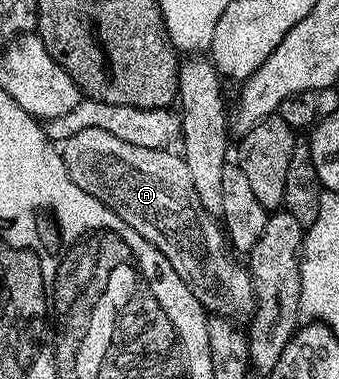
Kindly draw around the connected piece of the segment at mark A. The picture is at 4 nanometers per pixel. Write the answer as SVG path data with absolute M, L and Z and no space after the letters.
M80 130L80 134L72 134L72 138L61 141L62 161L68 170L68 178L84 190L84 194L92 194L108 210L112 210L136 234L140 234L149 244L156 246L164 258L180 274L180 278L197 294L207 313L225 316L235 322L245 321L254 315L254 280L249 271L237 264L226 233L219 221L209 216L200 204L200 198L192 187L192 177L188 166L177 151L165 148L145 148L132 146L132 142L124 142L116 138L116 134L108 134L108 130Z

